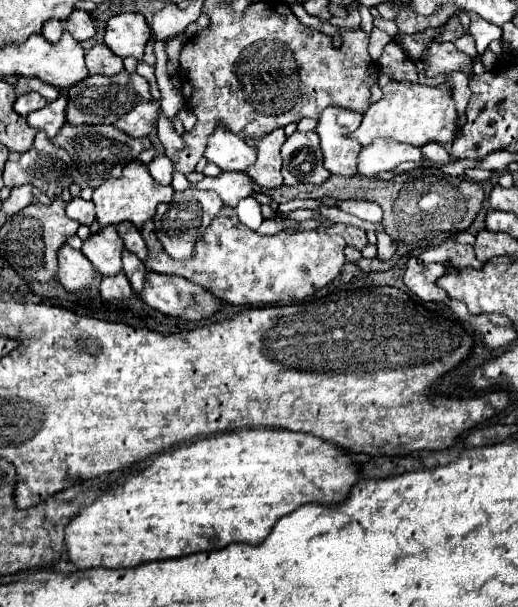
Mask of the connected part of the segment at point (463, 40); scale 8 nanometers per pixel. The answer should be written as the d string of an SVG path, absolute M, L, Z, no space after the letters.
M465 35L457 37L455 47L457 47L457 51L463 51L463 53L467 53L473 59L473 55L475 55L475 41L473 41L473 37L465 37Z

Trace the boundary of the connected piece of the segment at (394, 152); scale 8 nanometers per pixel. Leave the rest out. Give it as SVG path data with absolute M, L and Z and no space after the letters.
M377 139L371 145L363 147L359 153L359 173L367 171L389 171L405 161L419 163L423 159L421 149L413 145L403 145L397 141Z

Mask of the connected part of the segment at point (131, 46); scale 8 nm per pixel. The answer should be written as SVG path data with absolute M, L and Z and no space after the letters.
M119 13L107 21L105 45L121 59L125 57L141 59L149 37L151 29L145 17L139 13Z

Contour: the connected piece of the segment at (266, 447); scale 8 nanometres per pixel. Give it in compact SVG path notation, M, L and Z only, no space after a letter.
M247 429L247 431L237 431L237 433L215 435L215 437L209 437L209 439L199 439L195 443L181 445L181 447L177 447L173 451L167 451L167 453L159 455L149 467L145 467L137 475L127 475L121 483L113 485L101 497L97 497L91 505L87 505L83 511L73 515L73 519L69 519L69 523L65 527L67 557L77 569L89 569L89 567L127 569L127 567L137 567L137 565L143 565L143 563L149 563L149 561L185 557L185 555L191 555L191 553L211 551L211 549L223 549L229 543L257 545L269 535L269 531L275 525L275 521L279 517L291 513L295 507L299 507L303 503L309 503L309 501L339 503L341 499L345 499L349 489L357 483L357 473L359 473L357 463L351 461L343 449L339 449L337 445L327 443L327 441L315 437L315 435L307 435L307 433L293 433L293 431L285 431L285 429Z

